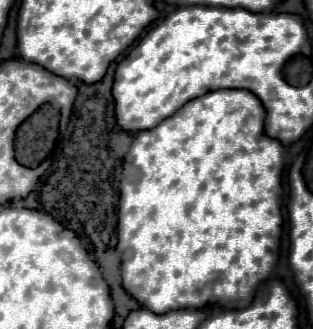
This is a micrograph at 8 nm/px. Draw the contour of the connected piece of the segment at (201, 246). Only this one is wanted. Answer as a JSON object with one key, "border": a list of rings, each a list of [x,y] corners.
{"border":[[[244,89],[210,91],[198,99],[188,101],[172,117],[164,119],[156,129],[140,131],[134,137],[134,143],[124,159],[122,191],[120,191],[120,205],[118,205],[118,231],[116,231],[118,245],[116,245],[116,249],[120,255],[120,271],[122,271],[124,291],[130,297],[134,297],[142,307],[146,307],[154,313],[166,313],[172,309],[206,309],[210,305],[222,305],[226,309],[246,307],[246,303],[250,303],[250,299],[254,299],[254,291],[256,291],[258,283],[265,282],[270,278],[272,269],[280,256],[281,237],[286,223],[282,215],[281,203],[290,192],[290,183],[284,182],[283,170],[282,143],[276,139],[270,139],[264,133],[264,107],[256,95],[252,95],[250,91],[244,91]]]}

